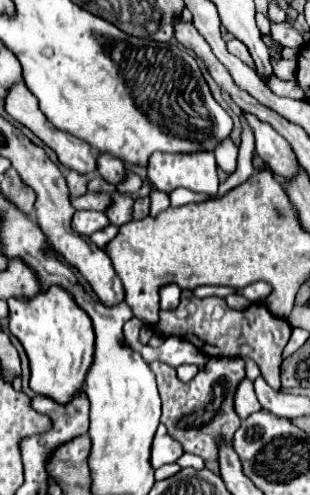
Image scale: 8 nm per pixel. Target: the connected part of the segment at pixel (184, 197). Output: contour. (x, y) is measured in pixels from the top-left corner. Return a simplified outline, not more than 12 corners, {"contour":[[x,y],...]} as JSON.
{"contour":[[176,189],[170,195],[170,205],[180,207],[192,201],[204,201],[206,195],[194,195],[188,189]]}

